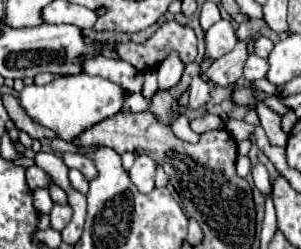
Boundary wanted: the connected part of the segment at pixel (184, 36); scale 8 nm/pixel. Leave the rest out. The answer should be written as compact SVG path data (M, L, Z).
M165 22L157 32L143 44L117 44L115 52L121 60L133 64L139 72L157 68L171 52L177 52L183 64L197 58L197 38L195 32L179 22Z

